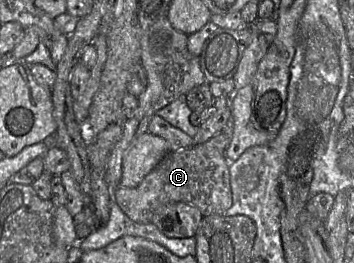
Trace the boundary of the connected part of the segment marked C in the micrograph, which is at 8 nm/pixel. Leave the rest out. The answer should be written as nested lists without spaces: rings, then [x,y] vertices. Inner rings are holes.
[[[223,132],[205,143],[169,152],[135,188],[119,186],[115,201],[131,220],[150,224],[156,210],[172,202],[185,201],[197,206],[202,215],[224,215],[232,206],[229,162],[226,149],[230,139]]]

